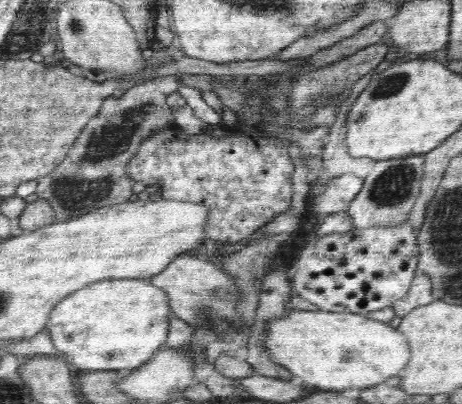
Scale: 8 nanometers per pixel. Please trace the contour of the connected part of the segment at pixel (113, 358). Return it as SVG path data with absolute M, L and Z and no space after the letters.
M148 278L101 280L79 288L56 303L45 327L56 349L67 358L73 369L130 371L149 361L165 343L169 316L175 315L170 310L167 294L151 285Z

